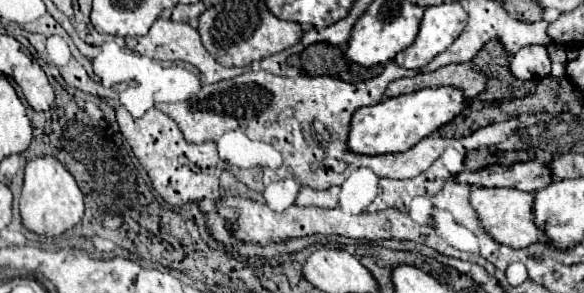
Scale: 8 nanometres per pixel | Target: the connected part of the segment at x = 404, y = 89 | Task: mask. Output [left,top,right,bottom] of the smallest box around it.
[387,64,485,98]

